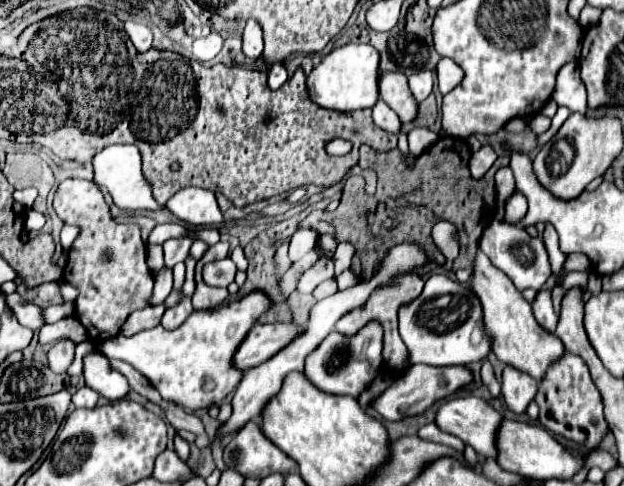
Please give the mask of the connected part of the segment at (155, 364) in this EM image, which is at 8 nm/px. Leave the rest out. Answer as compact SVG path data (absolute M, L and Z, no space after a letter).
M252 290L240 300L228 302L226 306L194 310L180 328L170 332L158 324L130 338L118 334L116 338L104 340L100 344L100 352L108 358L126 360L128 364L136 366L164 400L172 400L190 410L208 408L234 392L240 384L244 372L234 366L234 354L248 330L272 306L274 302L264 290Z

